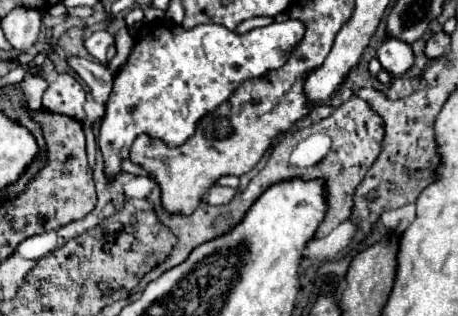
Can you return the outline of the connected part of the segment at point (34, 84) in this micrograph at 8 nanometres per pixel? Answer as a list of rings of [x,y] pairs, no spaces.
[[[33,77],[33,79],[23,79],[21,83],[17,83],[19,89],[23,89],[23,93],[27,95],[27,103],[29,107],[33,109],[39,109],[41,107],[41,95],[43,91],[49,87],[47,79],[39,79],[39,77]]]

